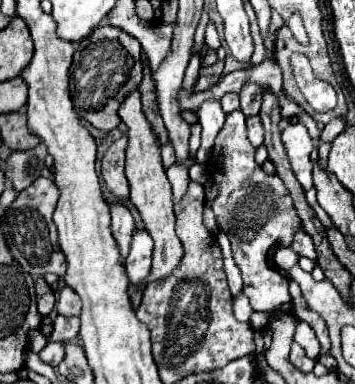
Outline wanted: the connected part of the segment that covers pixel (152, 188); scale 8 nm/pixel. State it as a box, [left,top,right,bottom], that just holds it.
[118,89,184,284]

